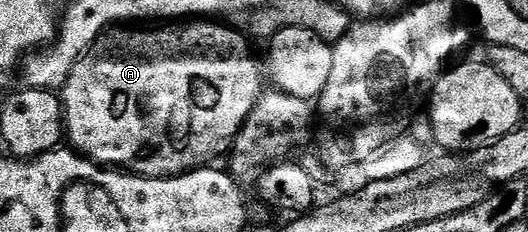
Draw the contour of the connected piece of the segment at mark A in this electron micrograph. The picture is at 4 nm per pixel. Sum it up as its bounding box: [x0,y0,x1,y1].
[62,21,266,179]

